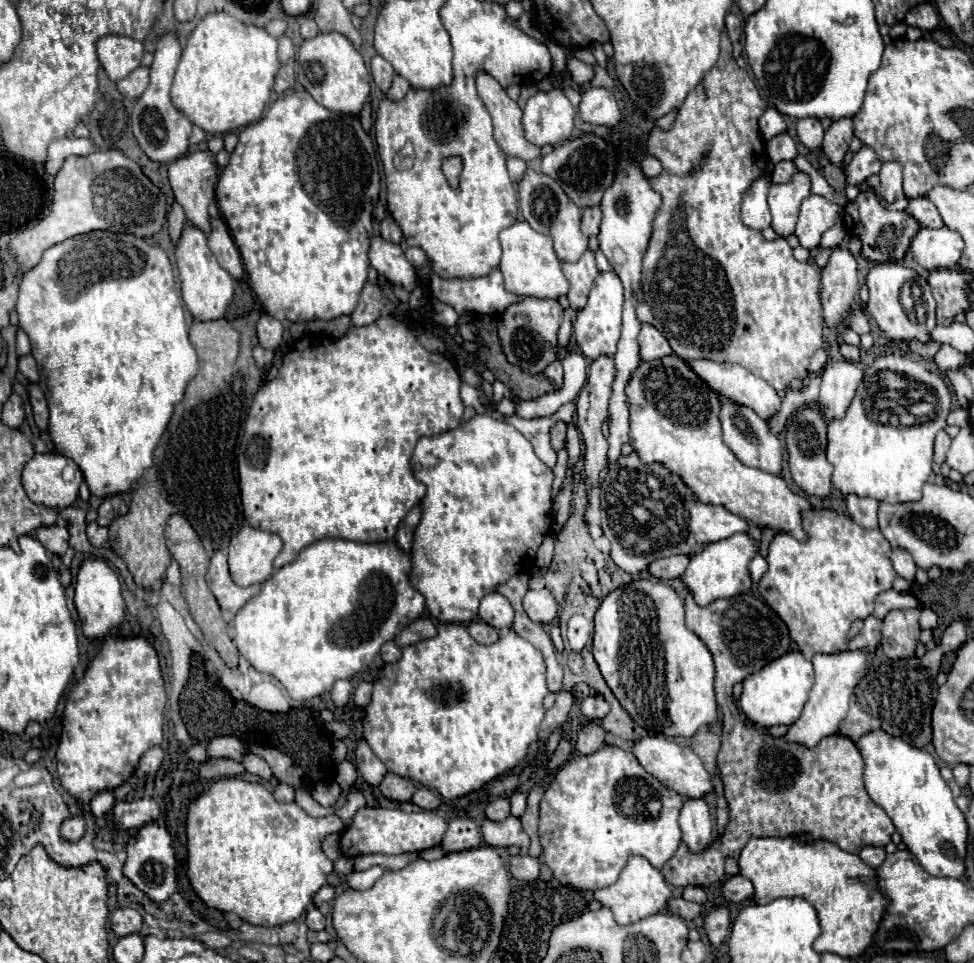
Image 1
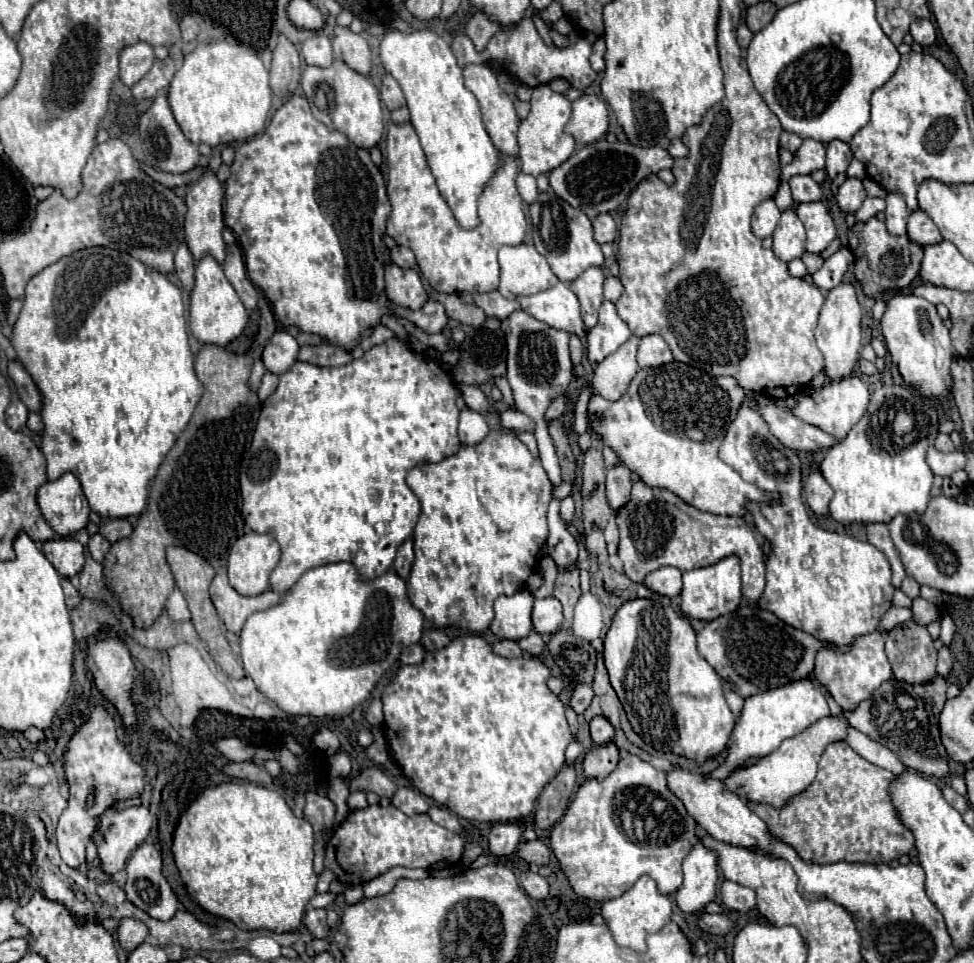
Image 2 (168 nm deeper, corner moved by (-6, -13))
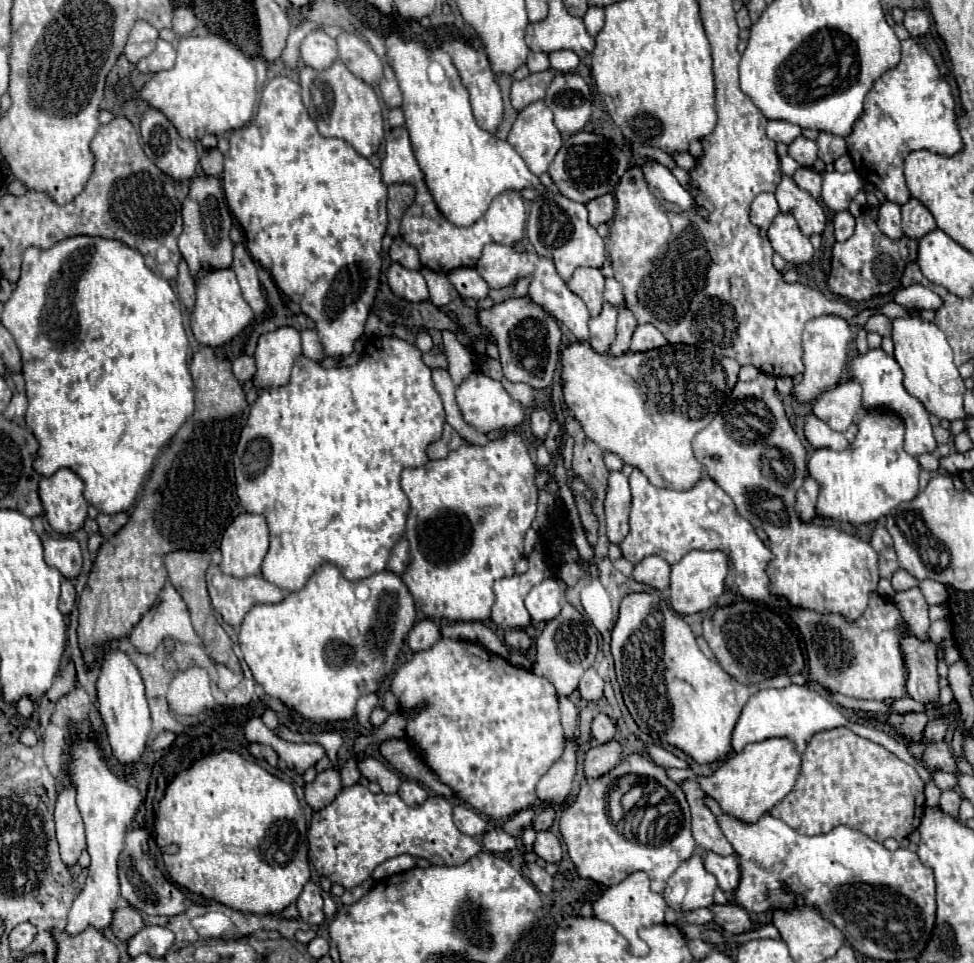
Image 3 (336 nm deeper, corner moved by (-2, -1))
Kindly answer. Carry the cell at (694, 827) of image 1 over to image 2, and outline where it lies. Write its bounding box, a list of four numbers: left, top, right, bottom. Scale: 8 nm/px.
[676,841,718,915]

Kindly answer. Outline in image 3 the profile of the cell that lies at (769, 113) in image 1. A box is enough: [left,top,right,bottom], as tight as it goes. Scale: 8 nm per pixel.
[766,121,802,145]

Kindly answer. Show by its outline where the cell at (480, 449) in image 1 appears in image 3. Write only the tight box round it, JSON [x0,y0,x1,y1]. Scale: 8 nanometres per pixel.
[402,431,538,621]

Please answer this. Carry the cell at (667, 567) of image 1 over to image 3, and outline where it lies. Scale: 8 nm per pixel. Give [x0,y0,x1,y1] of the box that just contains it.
[632,555,670,591]

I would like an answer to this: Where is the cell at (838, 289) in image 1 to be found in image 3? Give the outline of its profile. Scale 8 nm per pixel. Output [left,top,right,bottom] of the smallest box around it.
[794,315,854,401]

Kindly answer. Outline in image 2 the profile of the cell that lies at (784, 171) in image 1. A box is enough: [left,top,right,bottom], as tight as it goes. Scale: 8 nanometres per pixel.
[790,175,822,203]

